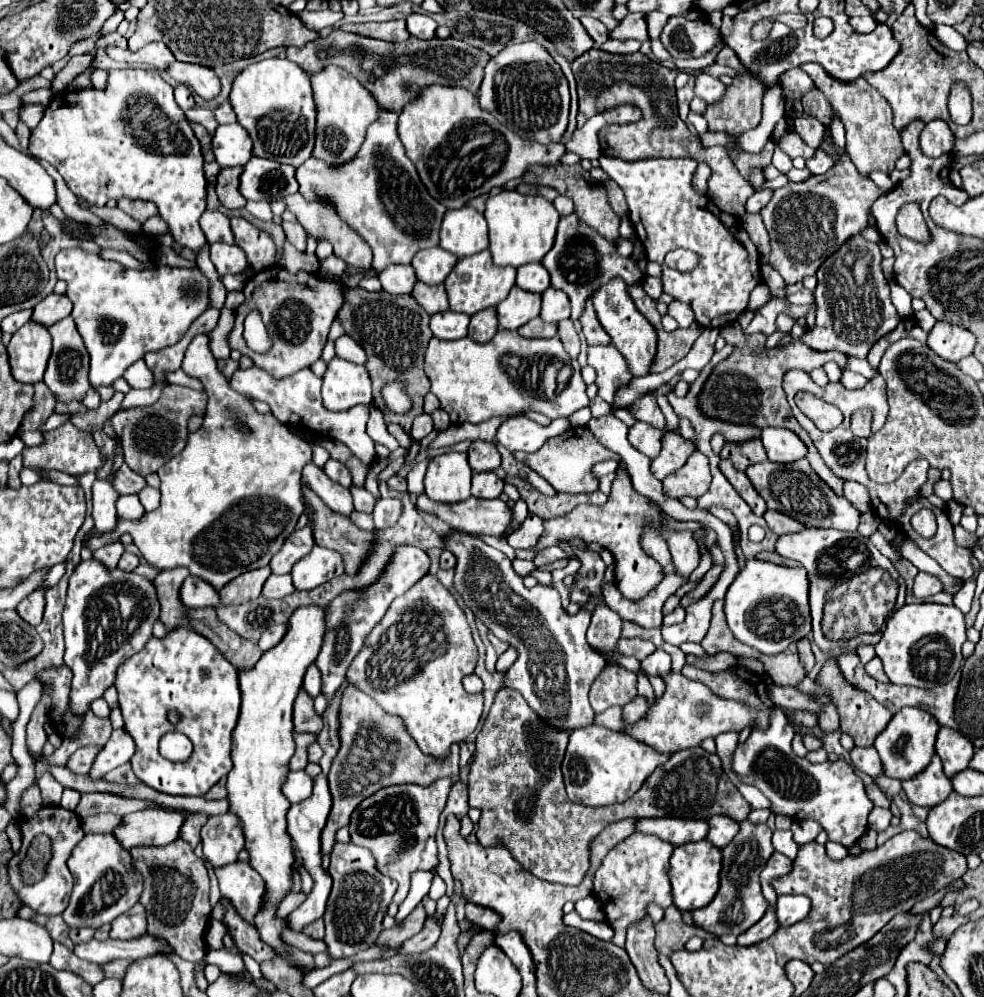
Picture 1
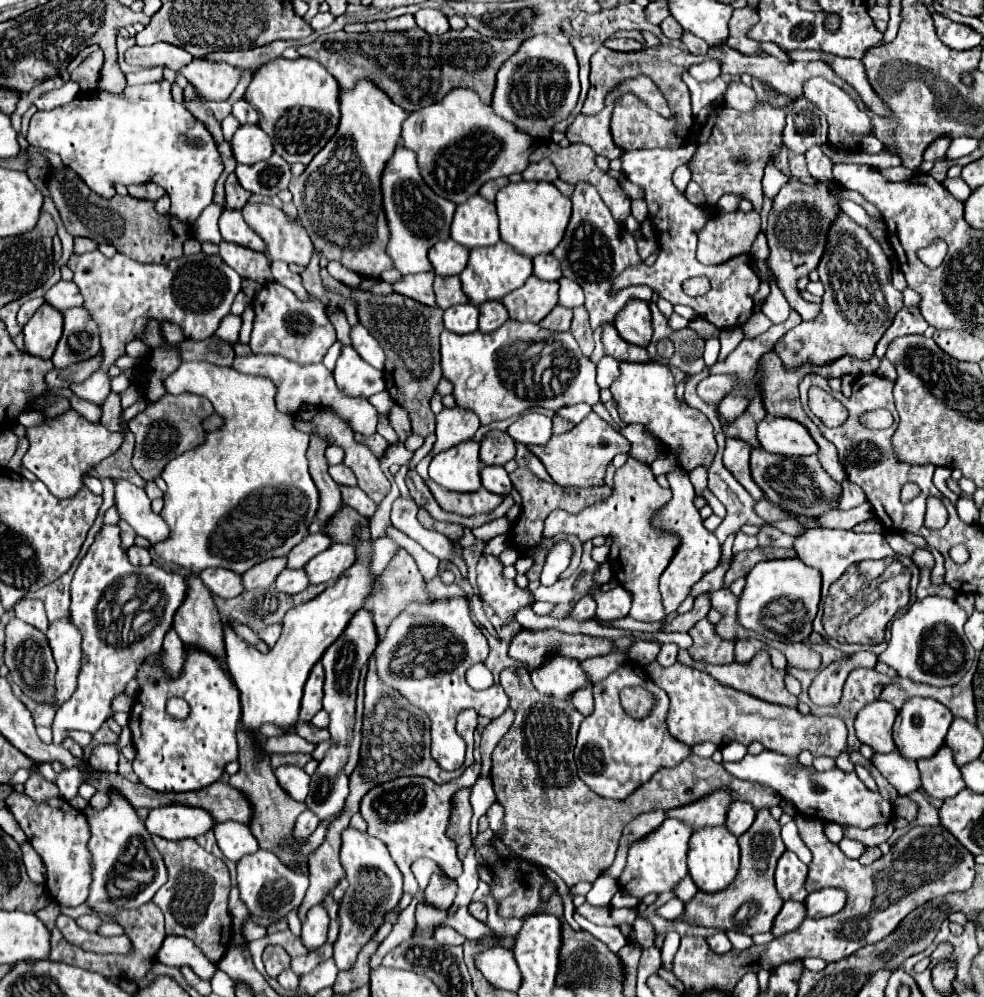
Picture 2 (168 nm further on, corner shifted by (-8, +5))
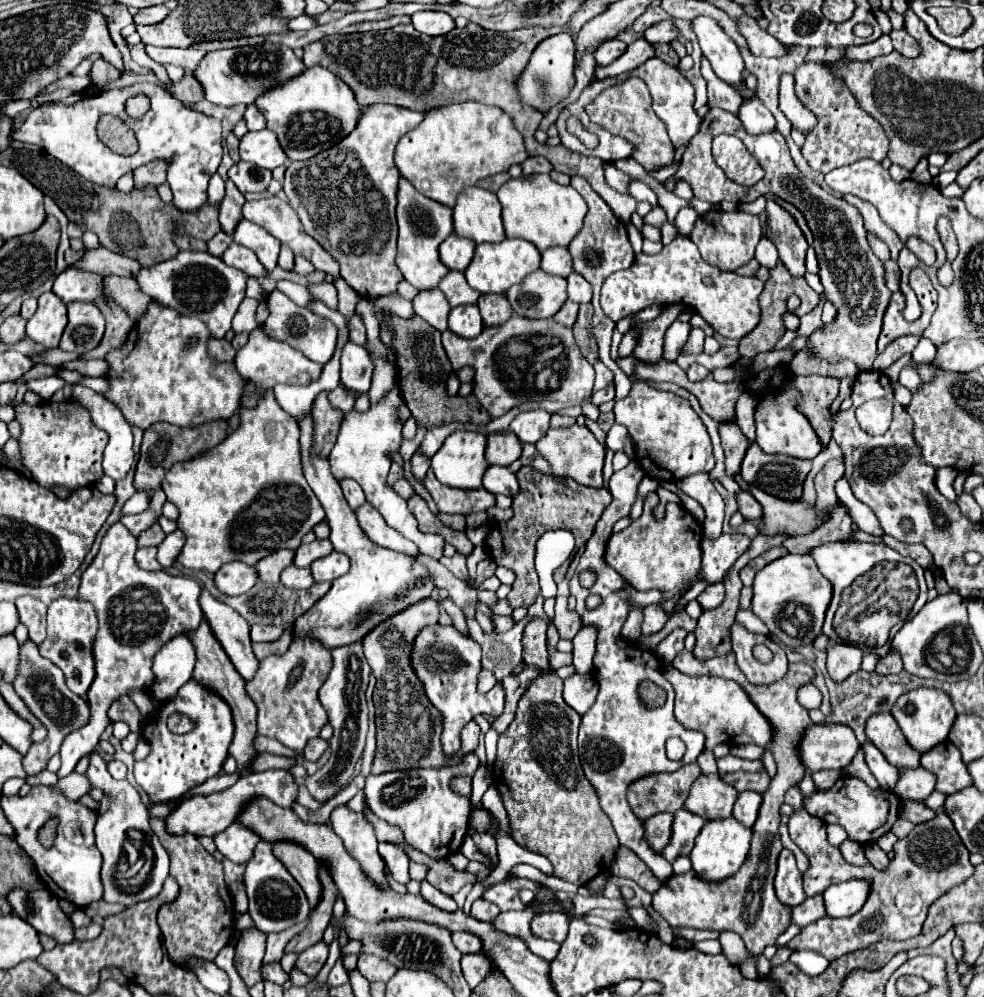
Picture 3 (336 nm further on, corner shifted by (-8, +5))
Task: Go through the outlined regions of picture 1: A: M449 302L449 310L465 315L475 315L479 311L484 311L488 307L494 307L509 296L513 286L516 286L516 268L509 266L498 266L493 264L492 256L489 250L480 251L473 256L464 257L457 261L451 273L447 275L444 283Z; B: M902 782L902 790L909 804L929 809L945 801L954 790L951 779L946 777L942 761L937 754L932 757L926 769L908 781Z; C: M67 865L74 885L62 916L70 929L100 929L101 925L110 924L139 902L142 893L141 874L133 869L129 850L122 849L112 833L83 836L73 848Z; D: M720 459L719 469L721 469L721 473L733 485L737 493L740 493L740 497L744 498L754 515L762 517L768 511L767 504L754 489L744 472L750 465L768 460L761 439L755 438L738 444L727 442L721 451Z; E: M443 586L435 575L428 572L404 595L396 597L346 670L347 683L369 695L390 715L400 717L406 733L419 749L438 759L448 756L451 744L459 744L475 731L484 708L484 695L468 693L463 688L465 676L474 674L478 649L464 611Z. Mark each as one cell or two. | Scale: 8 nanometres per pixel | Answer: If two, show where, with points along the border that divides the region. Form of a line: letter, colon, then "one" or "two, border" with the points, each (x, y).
A: one
B: one
C: one
D: two, border (721, 460), (727, 459), (735, 468), (743, 472)
E: one

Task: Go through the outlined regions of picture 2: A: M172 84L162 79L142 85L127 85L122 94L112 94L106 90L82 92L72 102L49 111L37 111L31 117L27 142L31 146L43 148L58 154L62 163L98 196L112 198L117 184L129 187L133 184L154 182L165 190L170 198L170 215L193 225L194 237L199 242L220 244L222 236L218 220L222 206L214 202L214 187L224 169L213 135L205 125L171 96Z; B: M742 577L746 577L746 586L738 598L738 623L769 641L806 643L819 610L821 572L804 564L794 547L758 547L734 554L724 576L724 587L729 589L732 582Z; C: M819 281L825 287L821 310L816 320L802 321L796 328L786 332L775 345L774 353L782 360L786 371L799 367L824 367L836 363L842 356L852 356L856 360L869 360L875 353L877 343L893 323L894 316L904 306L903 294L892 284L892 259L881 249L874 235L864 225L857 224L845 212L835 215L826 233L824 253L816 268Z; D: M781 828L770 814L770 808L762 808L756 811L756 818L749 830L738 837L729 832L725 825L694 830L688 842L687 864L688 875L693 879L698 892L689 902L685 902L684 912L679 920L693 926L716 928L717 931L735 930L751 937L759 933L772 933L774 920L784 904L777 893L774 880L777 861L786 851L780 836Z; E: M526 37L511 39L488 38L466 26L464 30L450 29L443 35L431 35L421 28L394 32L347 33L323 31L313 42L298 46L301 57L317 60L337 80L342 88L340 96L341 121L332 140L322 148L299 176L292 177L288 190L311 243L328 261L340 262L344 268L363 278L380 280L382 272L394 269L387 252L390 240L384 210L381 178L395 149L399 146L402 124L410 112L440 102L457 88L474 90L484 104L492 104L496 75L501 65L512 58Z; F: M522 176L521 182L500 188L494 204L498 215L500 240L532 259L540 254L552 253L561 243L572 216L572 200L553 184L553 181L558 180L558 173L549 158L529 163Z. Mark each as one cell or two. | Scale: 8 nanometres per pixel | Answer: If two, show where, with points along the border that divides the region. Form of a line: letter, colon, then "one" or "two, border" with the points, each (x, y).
A: two, border (213, 200), (201, 212), (192, 224)
B: two, border (796, 557), (759, 561), (746, 574), (746, 577)
C: one
D: two, border (738, 837), (739, 867), (732, 880), (719, 891), (705, 892), (701, 889), (698, 890)
E: two, border (342, 91), (350, 89), (361, 79), (365, 78), (372, 81), (408, 113)
F: two, border (523, 179), (546, 180), (552, 183)

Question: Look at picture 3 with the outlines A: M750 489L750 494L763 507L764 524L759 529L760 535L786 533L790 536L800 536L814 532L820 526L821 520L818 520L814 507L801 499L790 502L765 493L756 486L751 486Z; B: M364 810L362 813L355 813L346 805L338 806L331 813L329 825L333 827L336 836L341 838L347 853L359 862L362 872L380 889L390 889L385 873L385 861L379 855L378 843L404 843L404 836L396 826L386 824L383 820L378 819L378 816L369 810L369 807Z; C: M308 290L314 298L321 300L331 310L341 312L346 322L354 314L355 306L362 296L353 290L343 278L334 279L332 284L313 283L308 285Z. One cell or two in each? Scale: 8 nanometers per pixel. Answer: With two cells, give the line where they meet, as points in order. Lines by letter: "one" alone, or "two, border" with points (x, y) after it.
A: one
B: two, border (362, 812), (372, 825), (374, 836), (378, 842)
C: two, border (333, 283), (337, 292), (338, 310)

